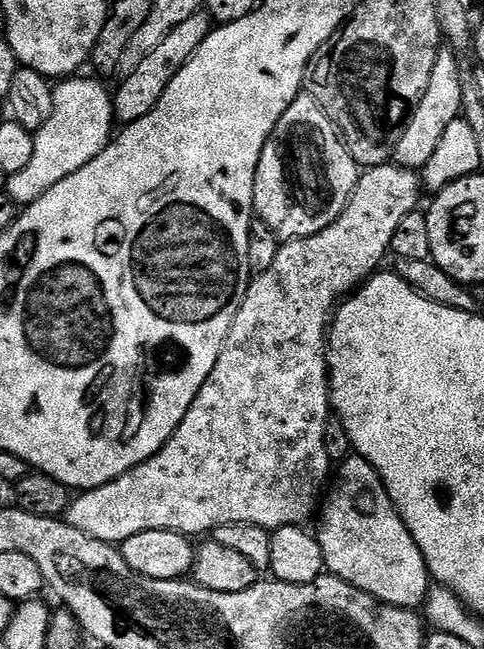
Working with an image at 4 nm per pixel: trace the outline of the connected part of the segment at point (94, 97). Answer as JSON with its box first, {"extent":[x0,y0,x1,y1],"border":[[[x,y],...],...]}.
{"extent":[7,74,118,205],"border":[[[76,74],[55,89],[55,108],[43,121],[44,129],[37,137],[30,162],[25,168],[7,177],[7,191],[17,205],[33,204],[46,190],[58,186],[62,178],[70,178],[82,166],[94,162],[114,139],[112,127],[118,124],[118,105],[113,89],[108,89],[95,75]]]}

